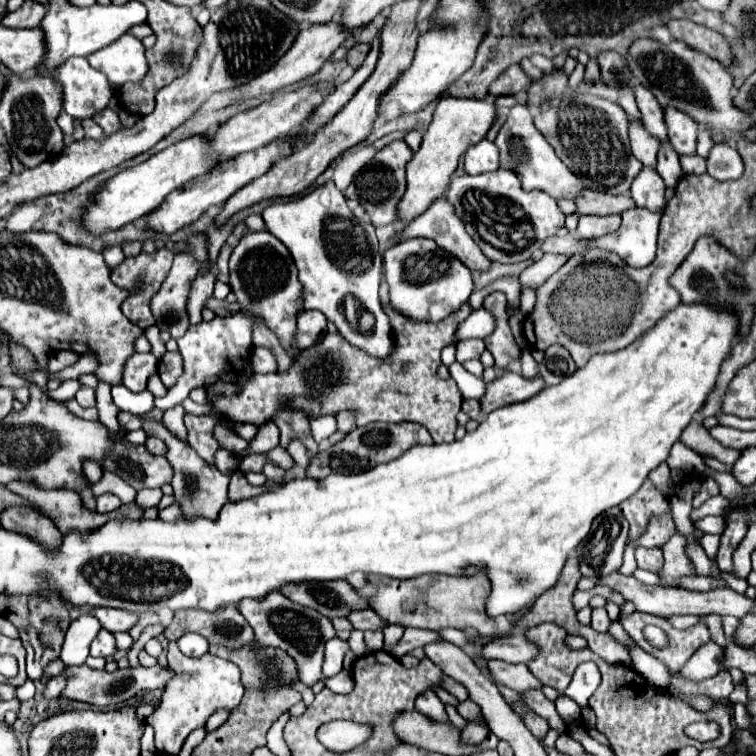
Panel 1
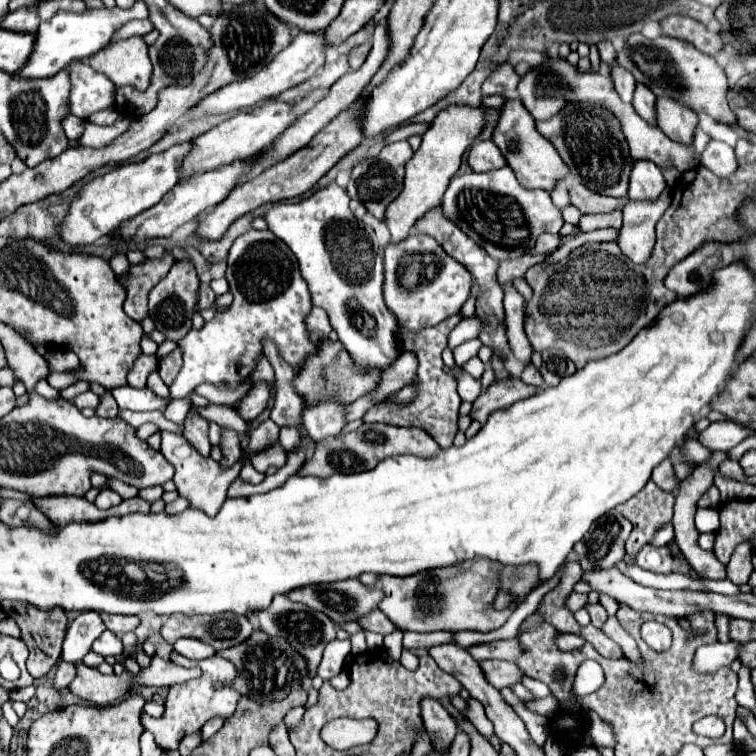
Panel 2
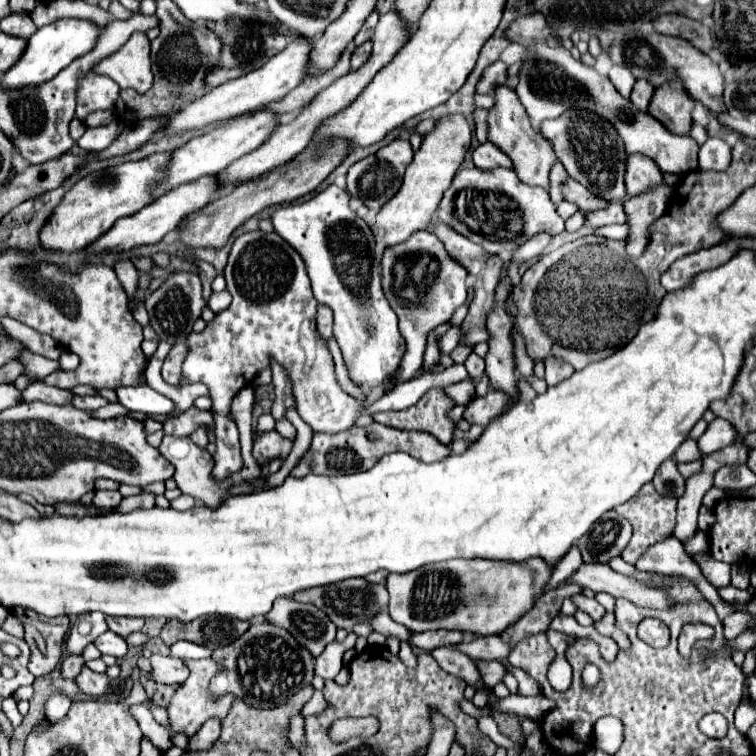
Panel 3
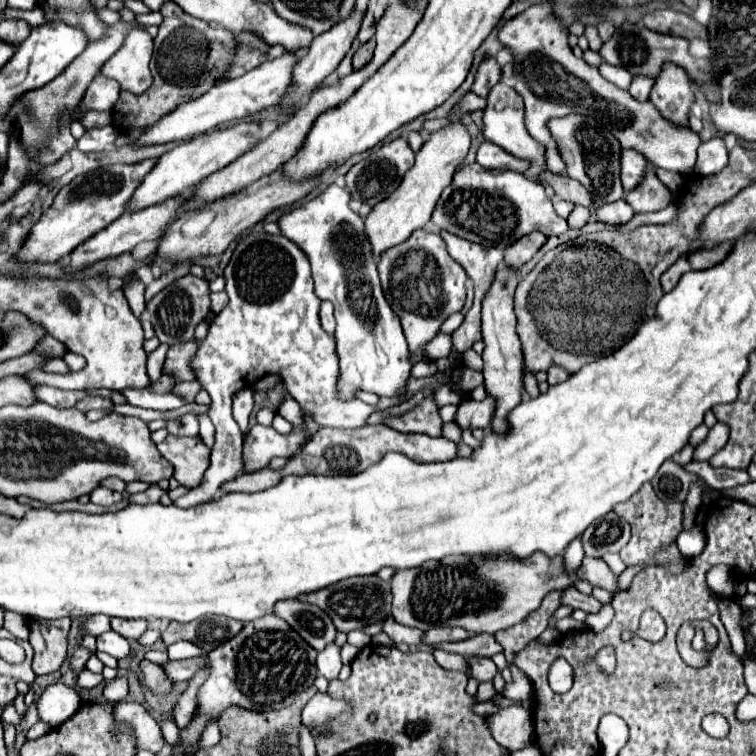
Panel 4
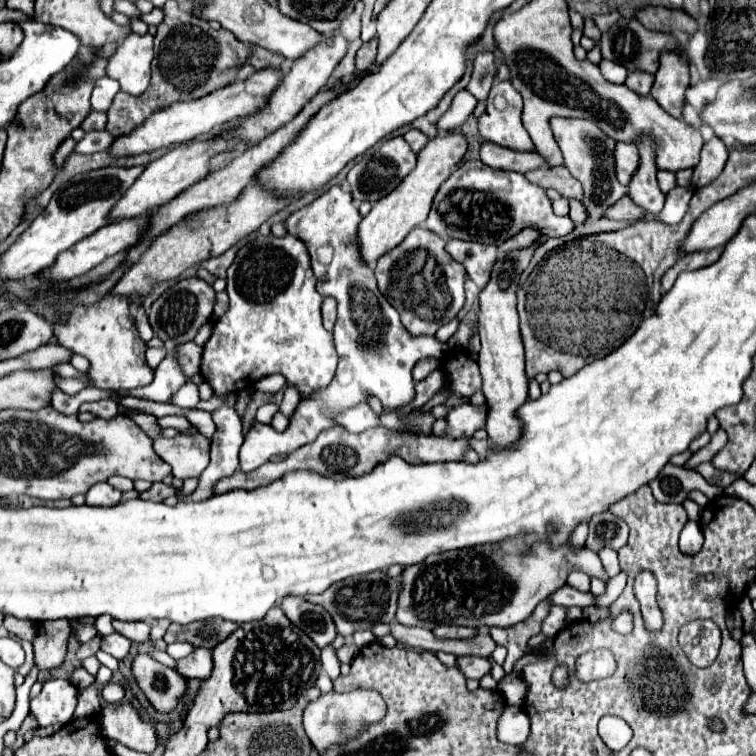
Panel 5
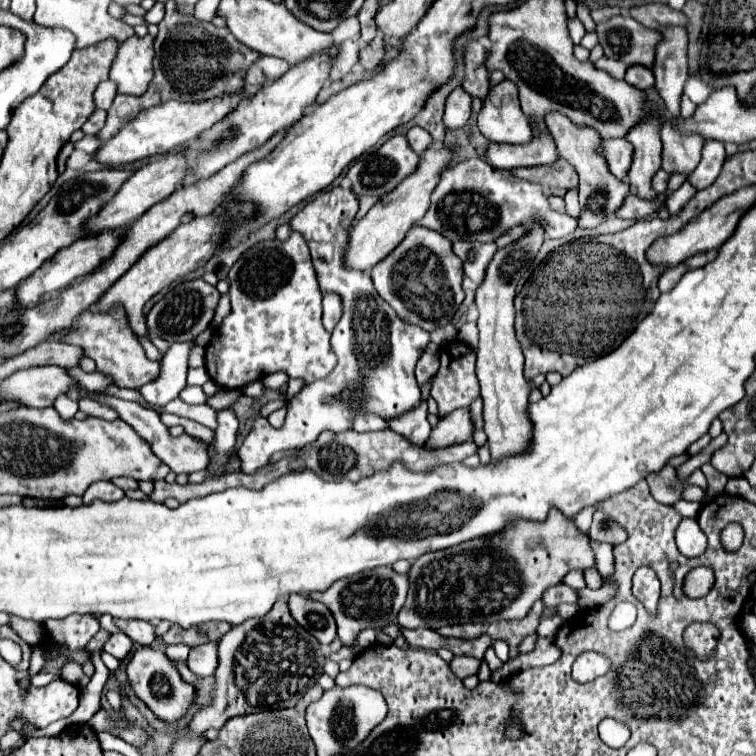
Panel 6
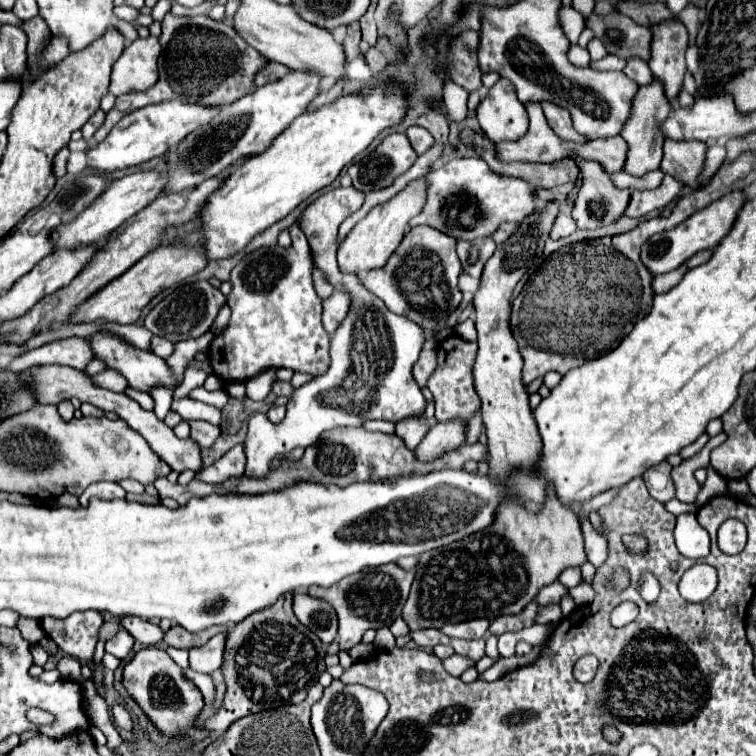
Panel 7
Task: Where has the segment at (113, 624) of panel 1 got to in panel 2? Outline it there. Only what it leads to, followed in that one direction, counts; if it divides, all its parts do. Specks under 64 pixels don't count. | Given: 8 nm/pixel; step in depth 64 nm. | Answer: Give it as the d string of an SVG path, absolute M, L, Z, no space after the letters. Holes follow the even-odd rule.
M100 614L106 628L114 634L124 634L124 632L134 632L140 624L138 616L120 616L120 614Z

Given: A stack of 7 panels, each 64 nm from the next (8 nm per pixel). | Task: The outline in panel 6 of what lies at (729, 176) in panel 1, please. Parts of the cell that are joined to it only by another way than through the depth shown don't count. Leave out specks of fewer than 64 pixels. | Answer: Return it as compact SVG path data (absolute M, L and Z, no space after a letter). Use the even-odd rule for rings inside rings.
M708 140L704 144L704 150L702 150L702 160L698 164L698 168L690 174L690 184L696 188L696 190L702 190L702 188L708 188L716 176L720 174L720 168L726 160L726 152L724 152L724 144L718 142L718 140Z

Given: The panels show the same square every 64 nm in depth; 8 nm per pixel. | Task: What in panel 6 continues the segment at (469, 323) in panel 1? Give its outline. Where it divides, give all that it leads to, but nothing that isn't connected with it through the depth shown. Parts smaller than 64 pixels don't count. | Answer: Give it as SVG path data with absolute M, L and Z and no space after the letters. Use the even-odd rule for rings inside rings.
M336 186L332 190L318 194L318 198L308 202L290 222L290 226L294 230L298 230L310 246L310 254L312 254L312 262L316 268L320 290L322 292L336 292L342 296L344 314L332 332L332 350L334 350L338 362L336 362L336 368L324 380L316 380L312 384L306 384L288 402L288 414L286 414L286 422L282 428L272 428L268 424L268 420L262 416L254 418L252 430L248 432L248 436L244 438L244 442L240 446L242 470L246 474L252 474L252 472L264 468L270 462L270 456L274 452L304 448L304 446L316 442L318 434L324 430L340 432L340 430L352 428L352 420L356 418L356 412L372 412L384 420L390 420L390 418L410 412L412 408L416 408L422 402L422 394L420 394L420 388L414 378L414 366L416 366L420 354L426 350L426 346L430 342L430 334L424 332L422 328L414 328L412 324L404 324L404 320L400 320L396 316L396 312L376 294L368 274L358 272L358 270L346 270L342 266L342 254L344 254L346 242L348 242L348 224L356 216L358 204L360 202L350 188L344 190L344 188Z

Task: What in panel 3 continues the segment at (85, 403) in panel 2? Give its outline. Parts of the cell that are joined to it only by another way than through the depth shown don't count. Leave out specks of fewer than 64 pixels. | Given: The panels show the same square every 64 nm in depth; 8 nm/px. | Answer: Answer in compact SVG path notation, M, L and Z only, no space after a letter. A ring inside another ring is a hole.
M76 396L72 404L74 404L76 408L80 408L80 410L86 410L86 412L88 412L88 410L100 408L104 402L106 402L106 400L104 400L102 396Z

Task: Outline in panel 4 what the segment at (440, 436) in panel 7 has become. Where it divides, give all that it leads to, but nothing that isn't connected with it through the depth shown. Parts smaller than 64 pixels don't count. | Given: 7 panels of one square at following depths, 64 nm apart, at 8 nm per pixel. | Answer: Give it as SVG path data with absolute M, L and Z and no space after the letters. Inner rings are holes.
M486 396L482 402L474 402L474 400L466 398L458 406L454 422L460 426L460 430L466 430L466 428L488 430L492 414L494 414L494 400L490 396Z

